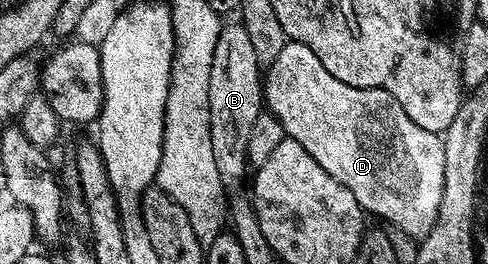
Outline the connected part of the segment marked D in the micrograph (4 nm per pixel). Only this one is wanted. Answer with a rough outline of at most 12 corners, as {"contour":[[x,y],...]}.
{"contour":[[290,40],[264,104],[363,213],[423,238],[445,142]]}

